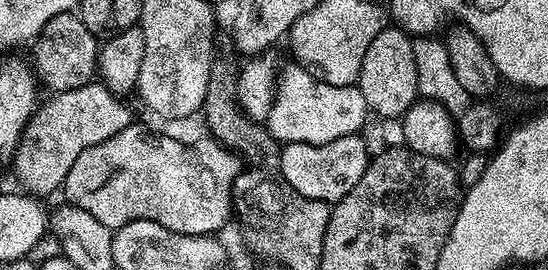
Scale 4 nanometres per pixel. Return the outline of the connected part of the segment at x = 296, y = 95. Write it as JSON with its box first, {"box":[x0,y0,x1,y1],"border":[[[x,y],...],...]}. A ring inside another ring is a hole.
{"box":[266,63,369,145],"border":[[[292,63],[284,74],[279,74],[266,128],[277,143],[293,141],[321,145],[351,133],[359,134],[369,116],[367,101],[356,85],[331,85],[319,81],[307,69]]]}

